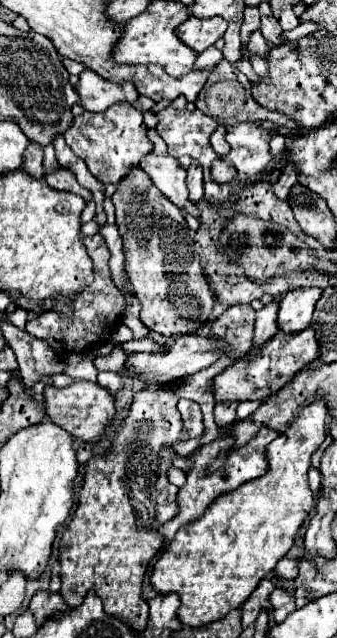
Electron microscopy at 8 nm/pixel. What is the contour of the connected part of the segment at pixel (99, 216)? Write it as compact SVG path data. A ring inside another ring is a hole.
M57 135L52 144L59 165L66 167L75 173L79 185L83 185L85 189L89 189L89 191L93 193L93 201L95 201L95 205L97 205L97 209L95 209L95 223L97 223L99 227L103 227L103 225L107 223L107 215L105 215L105 211L103 211L105 187L103 187L103 185L101 185L101 183L99 183L99 181L89 173L85 162L71 151L71 149L66 145L62 135Z

